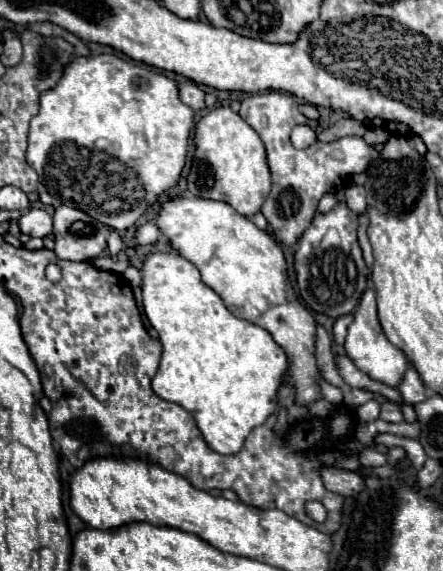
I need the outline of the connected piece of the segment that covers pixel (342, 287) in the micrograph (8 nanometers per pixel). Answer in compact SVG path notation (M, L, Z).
M339 201L329 213L315 211L311 225L301 235L295 251L295 273L299 295L311 311L337 319L357 307L369 275L357 241L357 225L357 215Z

